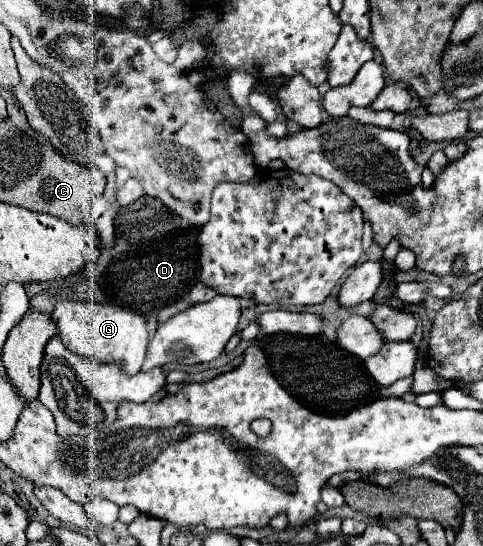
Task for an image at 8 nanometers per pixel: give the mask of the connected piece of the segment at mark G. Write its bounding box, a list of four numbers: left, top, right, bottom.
[50,300,148,376]

